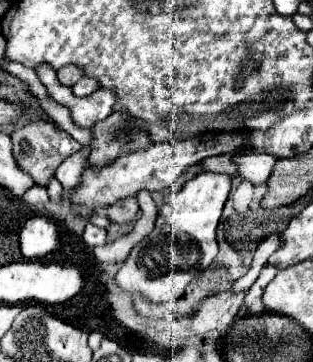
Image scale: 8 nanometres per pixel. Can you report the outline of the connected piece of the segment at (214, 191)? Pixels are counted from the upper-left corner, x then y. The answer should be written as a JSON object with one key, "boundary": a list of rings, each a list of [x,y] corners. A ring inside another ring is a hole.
{"boundary":[[[197,174],[193,180],[185,182],[179,192],[167,196],[147,244],[139,244],[129,252],[123,266],[115,274],[115,284],[121,290],[135,296],[139,294],[153,304],[177,300],[185,286],[217,256],[215,228],[219,224],[229,188],[231,176],[227,174]]]}

